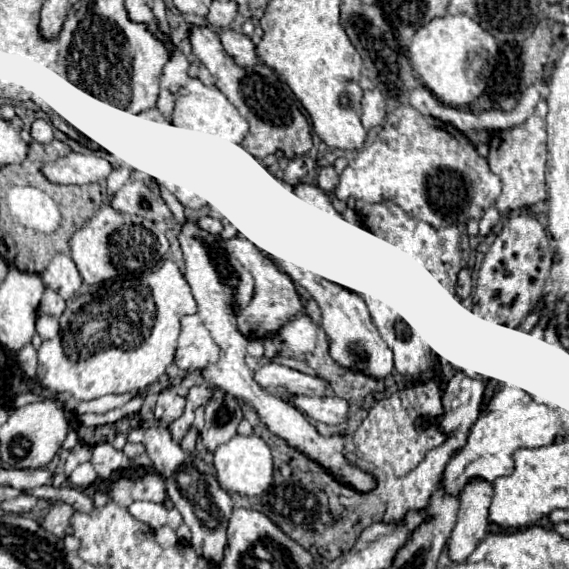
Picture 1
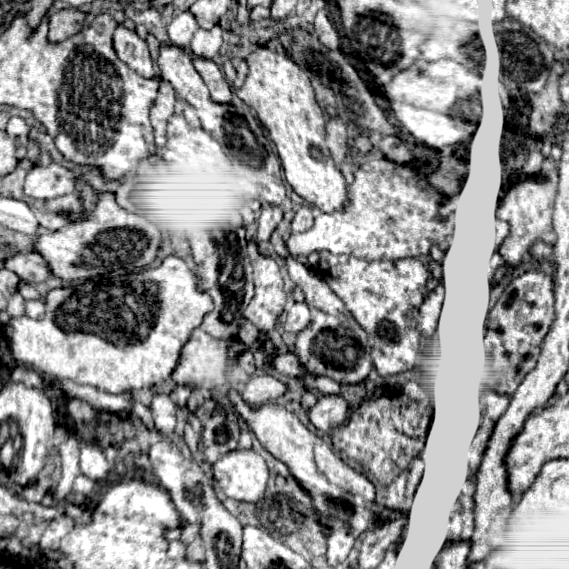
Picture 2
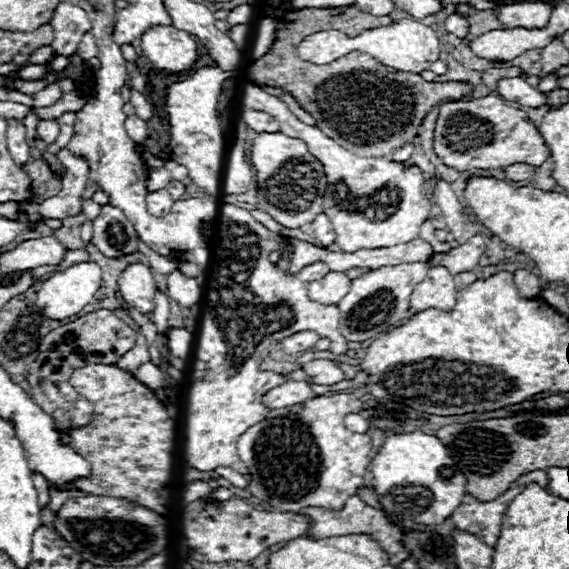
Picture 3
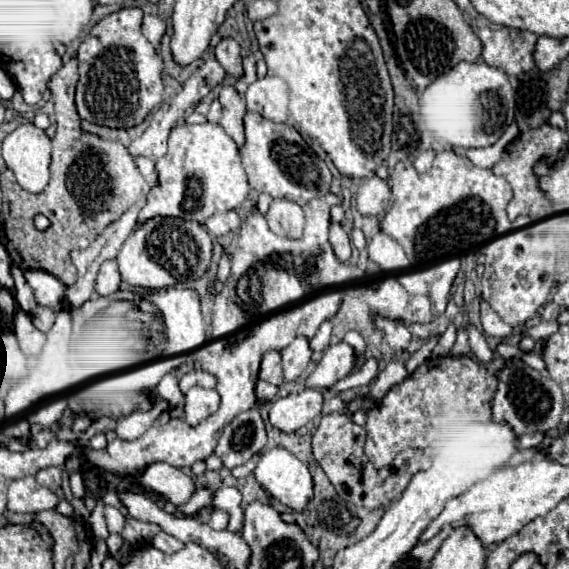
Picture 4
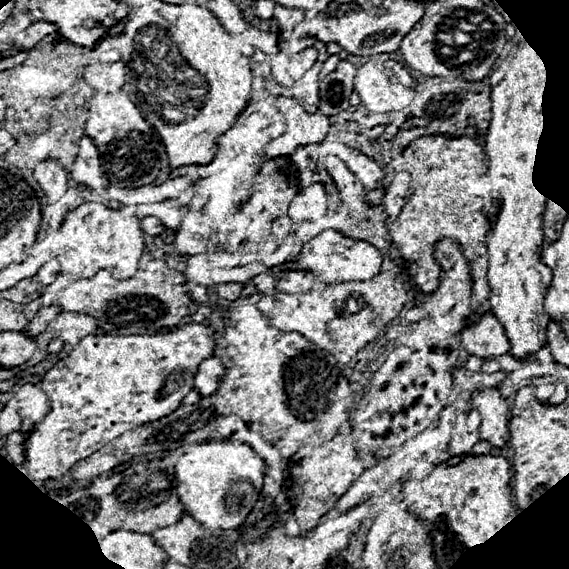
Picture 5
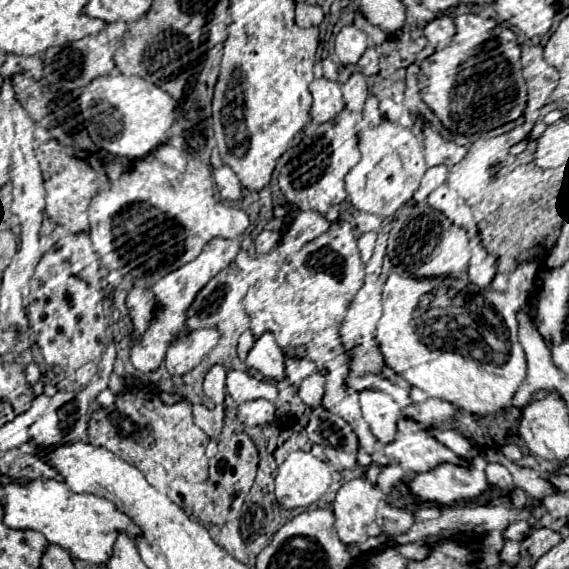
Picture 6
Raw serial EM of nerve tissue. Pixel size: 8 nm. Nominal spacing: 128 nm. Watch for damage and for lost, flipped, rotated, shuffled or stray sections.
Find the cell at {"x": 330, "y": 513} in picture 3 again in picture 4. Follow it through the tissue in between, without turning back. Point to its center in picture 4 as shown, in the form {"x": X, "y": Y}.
{"x": 516, "y": 166}

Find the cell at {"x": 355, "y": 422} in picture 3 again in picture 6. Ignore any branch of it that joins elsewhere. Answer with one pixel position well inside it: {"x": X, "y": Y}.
{"x": 170, "y": 157}

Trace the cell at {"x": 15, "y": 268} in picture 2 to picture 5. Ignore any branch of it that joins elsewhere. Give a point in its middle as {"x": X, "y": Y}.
{"x": 106, "y": 77}

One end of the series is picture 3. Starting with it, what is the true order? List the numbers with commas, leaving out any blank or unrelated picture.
3, 4, 6, 5, 1, 2

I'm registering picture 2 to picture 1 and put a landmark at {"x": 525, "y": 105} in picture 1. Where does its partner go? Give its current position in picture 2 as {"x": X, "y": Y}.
{"x": 535, "y": 148}

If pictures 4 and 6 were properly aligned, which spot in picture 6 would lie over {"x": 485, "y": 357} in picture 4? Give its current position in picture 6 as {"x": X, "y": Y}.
{"x": 95, "y": 392}

